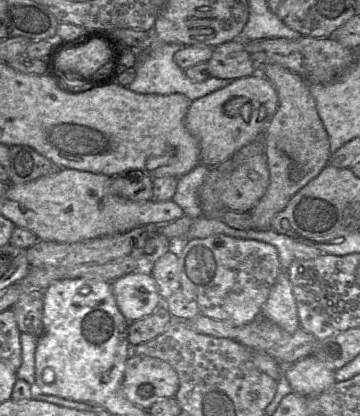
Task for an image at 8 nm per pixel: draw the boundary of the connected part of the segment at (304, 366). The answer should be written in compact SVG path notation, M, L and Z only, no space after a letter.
M315 356L303 358L285 369L292 393L317 396L335 383L335 371Z

